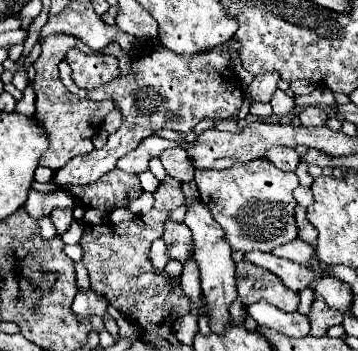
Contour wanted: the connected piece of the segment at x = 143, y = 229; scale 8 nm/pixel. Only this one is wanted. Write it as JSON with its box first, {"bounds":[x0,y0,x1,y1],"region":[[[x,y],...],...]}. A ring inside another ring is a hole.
{"bounds":[79,176,189,332],"region":[[[167,176],[153,192],[153,198],[153,210],[143,216],[135,216],[133,220],[121,224],[83,224],[83,236],[79,240],[79,246],[83,248],[83,264],[89,270],[93,290],[105,294],[105,298],[127,320],[135,320],[143,332],[165,326],[189,310],[189,300],[181,288],[175,286],[173,290],[167,290],[167,274],[155,272],[147,260],[152,242],[164,233],[169,212],[185,202],[181,182]]]}

